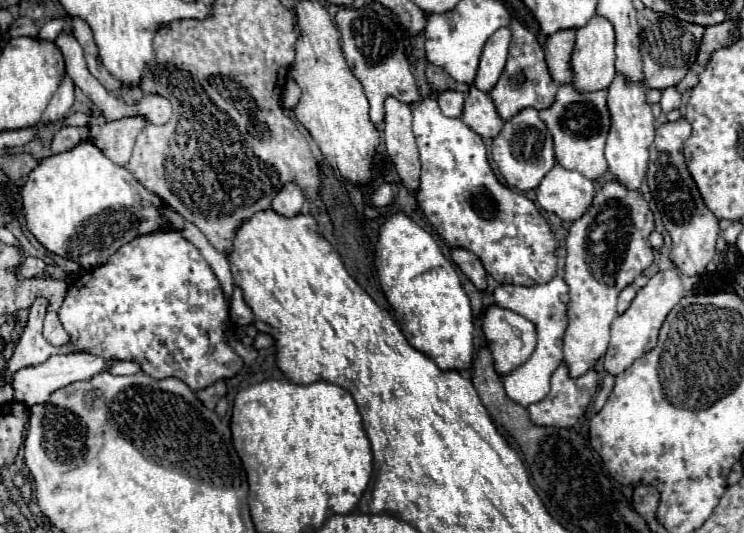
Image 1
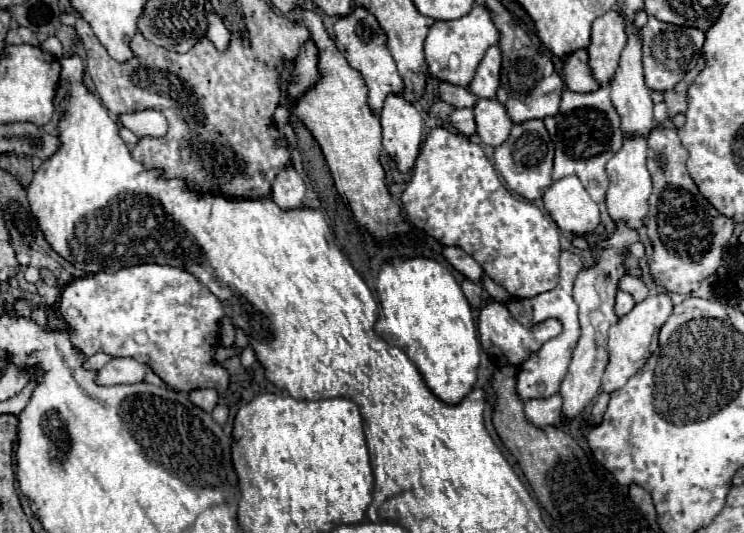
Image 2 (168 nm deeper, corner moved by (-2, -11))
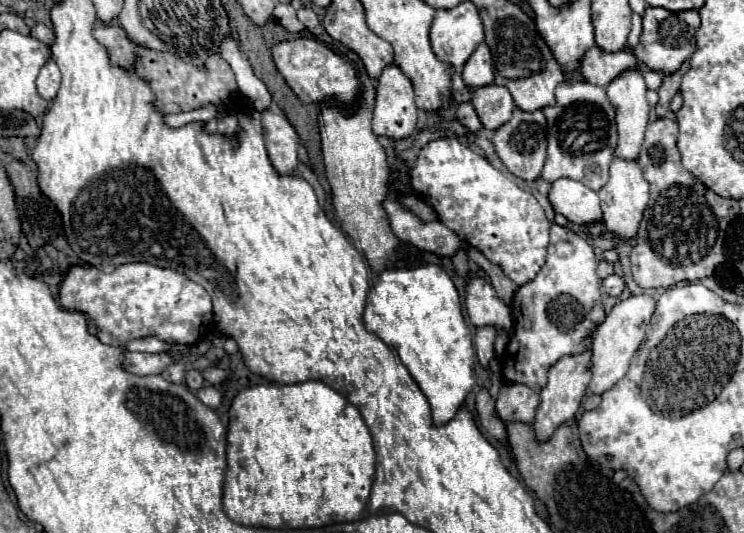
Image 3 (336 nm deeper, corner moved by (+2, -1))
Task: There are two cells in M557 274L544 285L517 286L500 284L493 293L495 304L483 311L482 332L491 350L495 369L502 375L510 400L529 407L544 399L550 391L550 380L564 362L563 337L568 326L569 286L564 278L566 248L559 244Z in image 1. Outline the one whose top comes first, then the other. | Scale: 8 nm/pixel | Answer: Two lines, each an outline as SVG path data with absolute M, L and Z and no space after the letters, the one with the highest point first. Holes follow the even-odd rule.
M559 244L556 254L558 258L557 274L549 283L530 287L500 284L493 293L496 305L523 315L536 327L537 345L531 357L523 365L513 369L511 373L502 376L507 396L510 400L523 405L523 407L529 407L529 405L546 397L550 391L551 376L564 362L563 337L565 336L566 326L568 326L567 312L570 298L569 286L567 286L564 278L567 251L563 244Z
M496 304L487 307L481 317L483 320L482 332L486 339L485 345L493 354L495 369L499 375L505 376L507 373L511 373L513 369L523 365L531 357L537 345L537 331L534 323L523 317L523 315L519 315L511 309L499 307Z

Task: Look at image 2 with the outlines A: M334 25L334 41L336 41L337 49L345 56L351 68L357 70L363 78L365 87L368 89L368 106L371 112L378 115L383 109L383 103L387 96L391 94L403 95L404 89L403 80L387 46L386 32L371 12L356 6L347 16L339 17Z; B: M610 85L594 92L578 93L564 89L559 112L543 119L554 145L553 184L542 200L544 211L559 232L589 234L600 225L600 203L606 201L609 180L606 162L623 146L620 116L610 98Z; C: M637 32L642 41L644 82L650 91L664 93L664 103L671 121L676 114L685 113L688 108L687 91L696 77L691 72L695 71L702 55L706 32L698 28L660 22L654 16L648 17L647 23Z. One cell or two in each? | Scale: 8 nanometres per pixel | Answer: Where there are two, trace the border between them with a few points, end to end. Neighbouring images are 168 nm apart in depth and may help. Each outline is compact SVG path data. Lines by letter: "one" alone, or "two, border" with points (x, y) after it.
A: one
B: two, border (554, 181), (560, 177), (573, 174), (588, 194), (599, 203)
C: two, border (691, 73), (686, 74), (664, 93)

